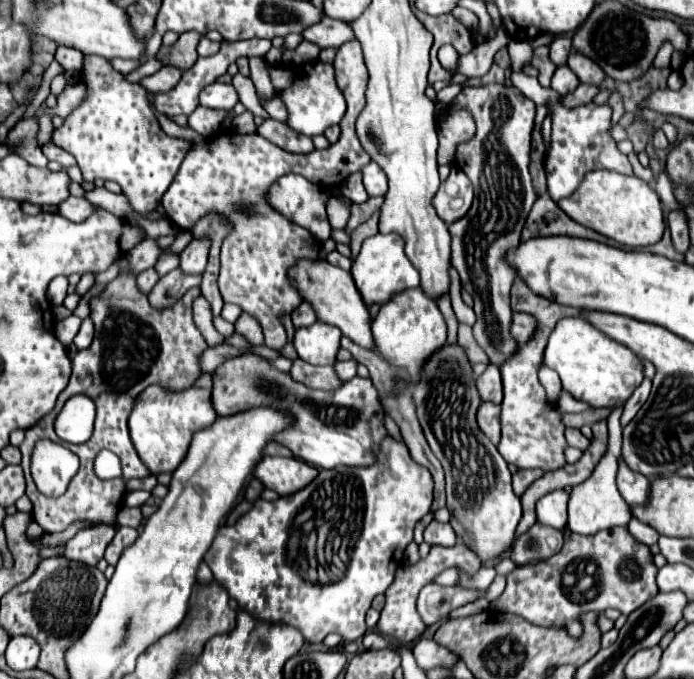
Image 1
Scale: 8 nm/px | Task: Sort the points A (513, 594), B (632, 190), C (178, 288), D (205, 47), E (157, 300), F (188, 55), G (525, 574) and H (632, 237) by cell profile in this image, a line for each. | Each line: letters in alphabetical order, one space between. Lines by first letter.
A G
B H
C E
D
F

